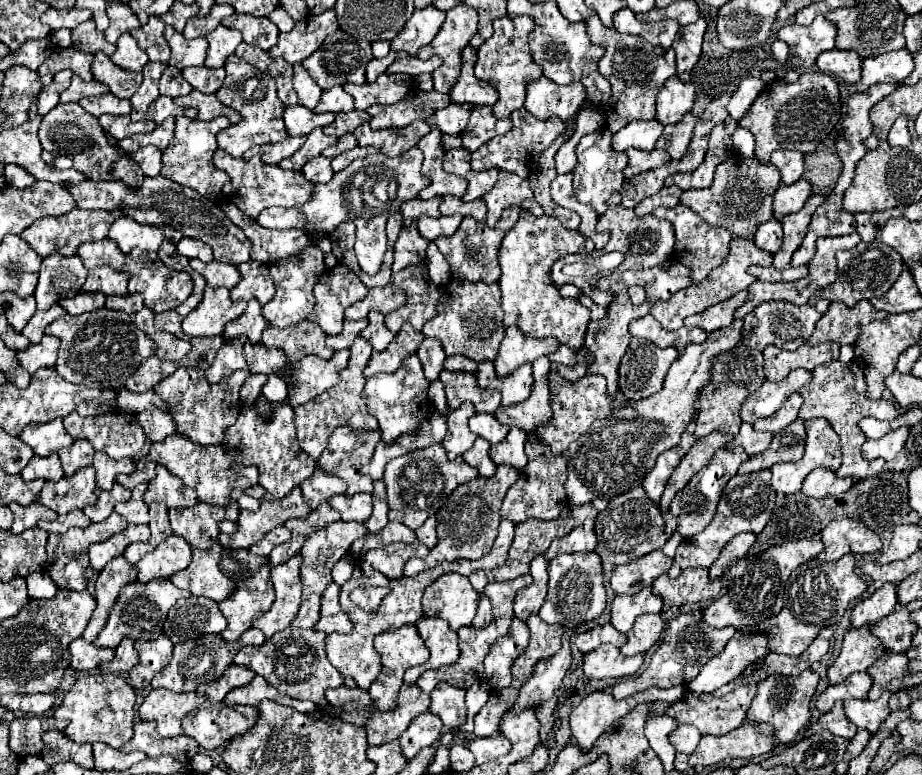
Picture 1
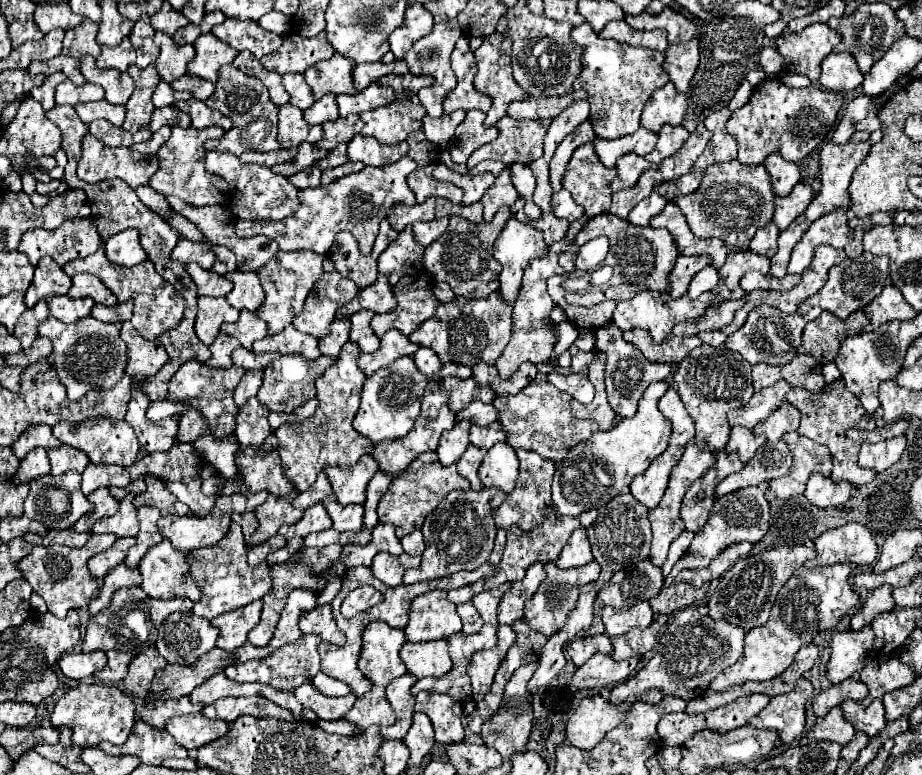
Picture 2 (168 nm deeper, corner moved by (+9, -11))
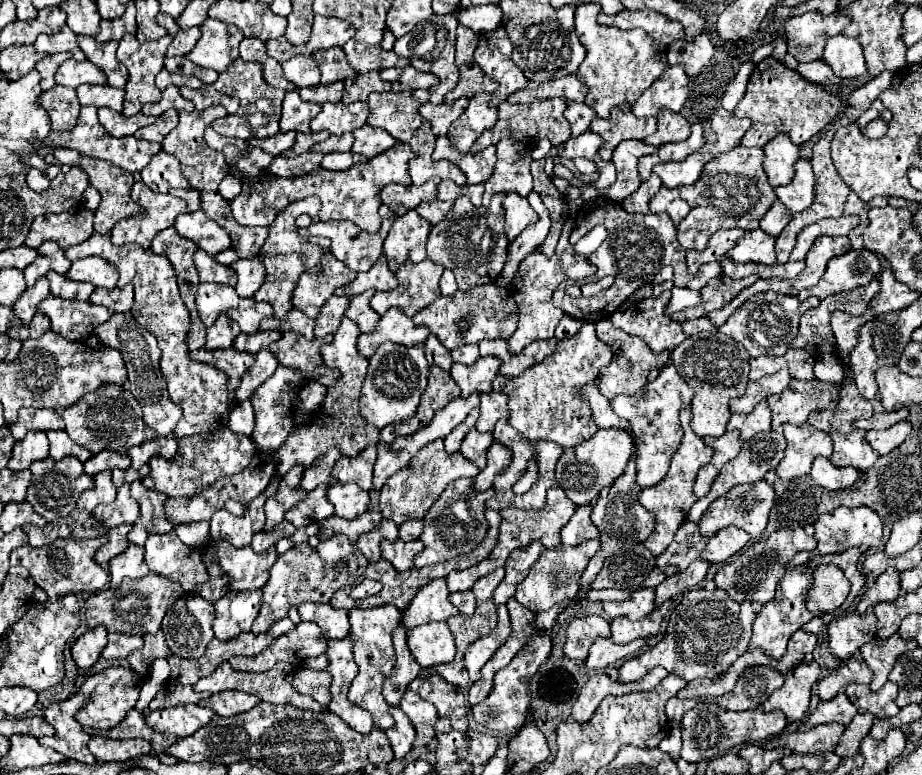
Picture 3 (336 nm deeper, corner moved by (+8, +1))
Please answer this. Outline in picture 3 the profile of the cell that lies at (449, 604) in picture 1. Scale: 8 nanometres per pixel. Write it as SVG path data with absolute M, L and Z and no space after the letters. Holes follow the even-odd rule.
M433 580L429 586L423 586L413 602L403 612L403 622L407 628L415 628L427 622L441 622L449 616L459 614L459 610L449 602L449 590L445 580Z

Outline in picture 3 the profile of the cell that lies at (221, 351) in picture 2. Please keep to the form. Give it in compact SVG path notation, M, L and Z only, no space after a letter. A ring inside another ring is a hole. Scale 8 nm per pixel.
M221 314L213 326L207 328L207 350L217 350L217 348L229 348L239 334L239 326L235 320L231 320L227 314Z

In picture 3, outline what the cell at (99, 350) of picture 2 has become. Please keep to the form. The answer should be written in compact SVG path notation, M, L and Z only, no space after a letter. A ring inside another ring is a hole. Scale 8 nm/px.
M49 294L39 306L37 312L49 316L51 330L65 336L71 342L83 342L93 336L93 328L111 318L109 310L81 302L81 300L63 300Z

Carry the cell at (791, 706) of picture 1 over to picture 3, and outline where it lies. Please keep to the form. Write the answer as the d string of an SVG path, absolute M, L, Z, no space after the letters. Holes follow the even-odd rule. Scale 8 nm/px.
M817 662L799 664L787 674L785 684L763 702L763 708L767 712L779 708L785 712L787 720L801 720L809 708L813 682L817 682L819 676L821 676L821 668Z

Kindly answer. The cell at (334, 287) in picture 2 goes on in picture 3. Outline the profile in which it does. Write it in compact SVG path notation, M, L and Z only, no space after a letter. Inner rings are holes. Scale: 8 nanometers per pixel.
M327 252L317 266L303 272L293 290L293 306L305 312L309 318L315 318L321 306L333 296L335 288L347 286L357 274L345 268L331 252Z

